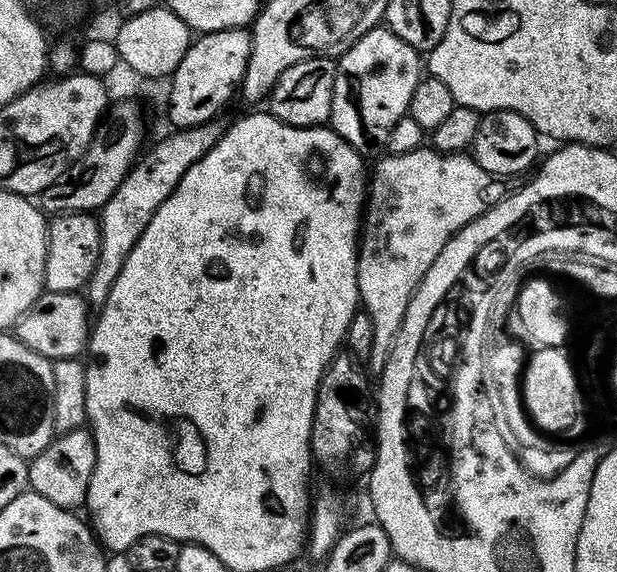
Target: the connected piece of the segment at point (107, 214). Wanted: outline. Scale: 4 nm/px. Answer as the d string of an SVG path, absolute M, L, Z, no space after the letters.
M218 122L171 131L171 136L164 137L146 157L143 155L130 169L124 182L120 182L116 194L108 198L97 217L100 226L100 254L84 289L84 295L91 305L105 304L116 278L120 278L120 270L124 270L128 254L132 254L132 246L136 246L148 222L152 222L154 211L170 197L183 174L201 156L208 154L212 146L216 146L223 131L223 125L218 125Z

